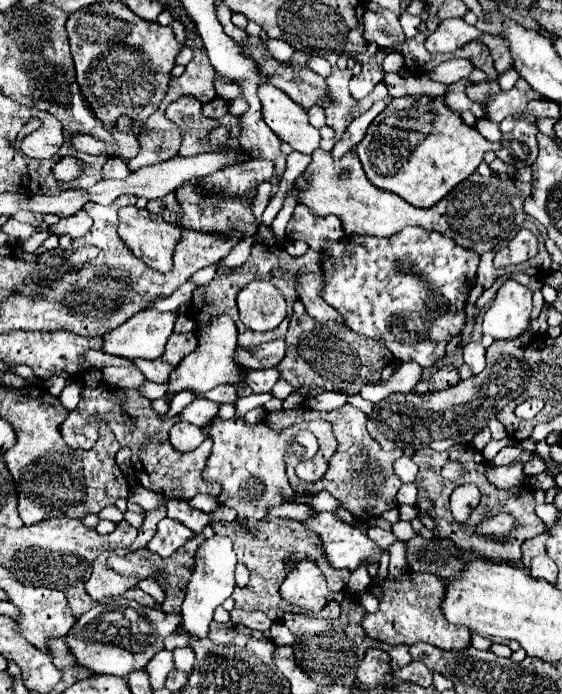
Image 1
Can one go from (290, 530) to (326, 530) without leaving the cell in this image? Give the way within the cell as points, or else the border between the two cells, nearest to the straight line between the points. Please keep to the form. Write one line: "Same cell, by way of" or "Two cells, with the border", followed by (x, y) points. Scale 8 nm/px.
Two cells, with the border (299, 522), (301, 526), (309, 529), (317, 536), (319, 544), (321, 544), (321, 552), (333, 568), (349, 569), (351, 572)

